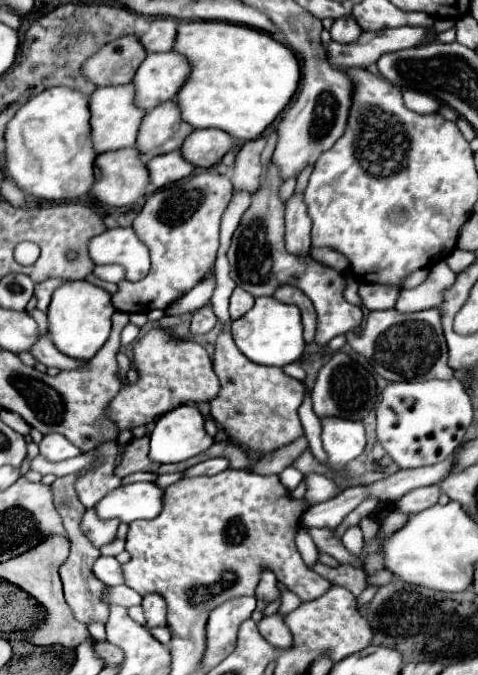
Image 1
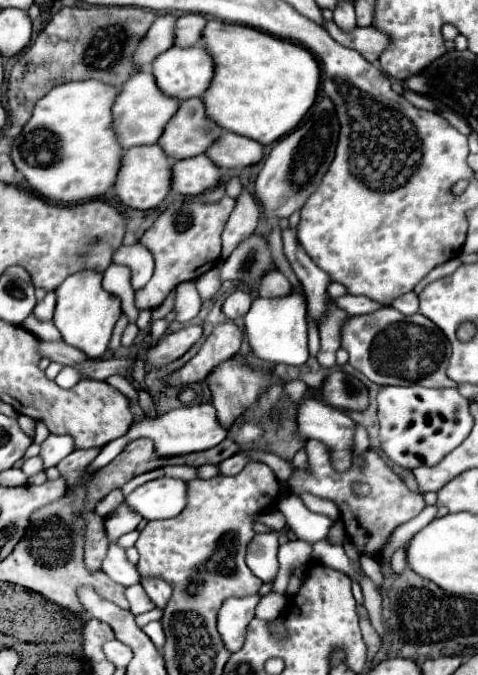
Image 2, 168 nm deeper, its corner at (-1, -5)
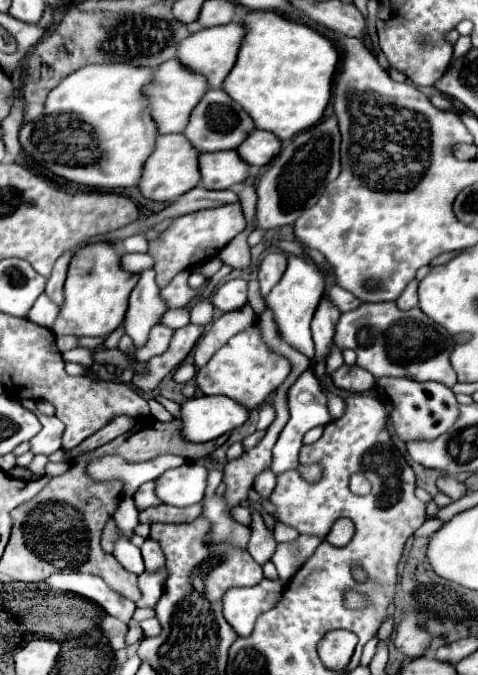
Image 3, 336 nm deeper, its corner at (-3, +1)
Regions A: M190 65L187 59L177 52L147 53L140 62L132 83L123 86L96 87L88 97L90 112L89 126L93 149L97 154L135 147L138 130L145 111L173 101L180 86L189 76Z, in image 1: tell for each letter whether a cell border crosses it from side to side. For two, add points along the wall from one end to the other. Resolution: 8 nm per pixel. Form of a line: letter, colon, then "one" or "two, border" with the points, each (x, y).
A: two, border (132, 82), (133, 102), (144, 111)

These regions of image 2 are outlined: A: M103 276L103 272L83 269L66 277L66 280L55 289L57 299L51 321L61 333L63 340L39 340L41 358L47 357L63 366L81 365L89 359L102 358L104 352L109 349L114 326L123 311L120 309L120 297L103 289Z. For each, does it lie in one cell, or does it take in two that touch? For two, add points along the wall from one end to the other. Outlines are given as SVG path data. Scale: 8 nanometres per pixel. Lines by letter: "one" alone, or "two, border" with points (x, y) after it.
A: two, border (63, 341), (76, 346), (89, 358)

